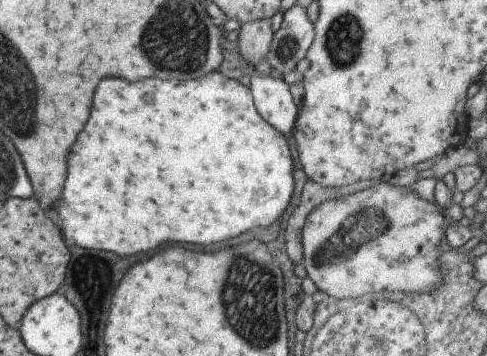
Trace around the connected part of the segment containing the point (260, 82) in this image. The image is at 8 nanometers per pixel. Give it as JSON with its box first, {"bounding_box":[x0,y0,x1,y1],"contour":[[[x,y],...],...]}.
{"bounding_box":[249,70,298,138],"contour":[[[254,70],[249,74],[249,90],[255,110],[271,128],[287,138],[293,132],[298,113],[298,107],[293,105],[288,87],[276,75],[261,77],[253,74]]]}

